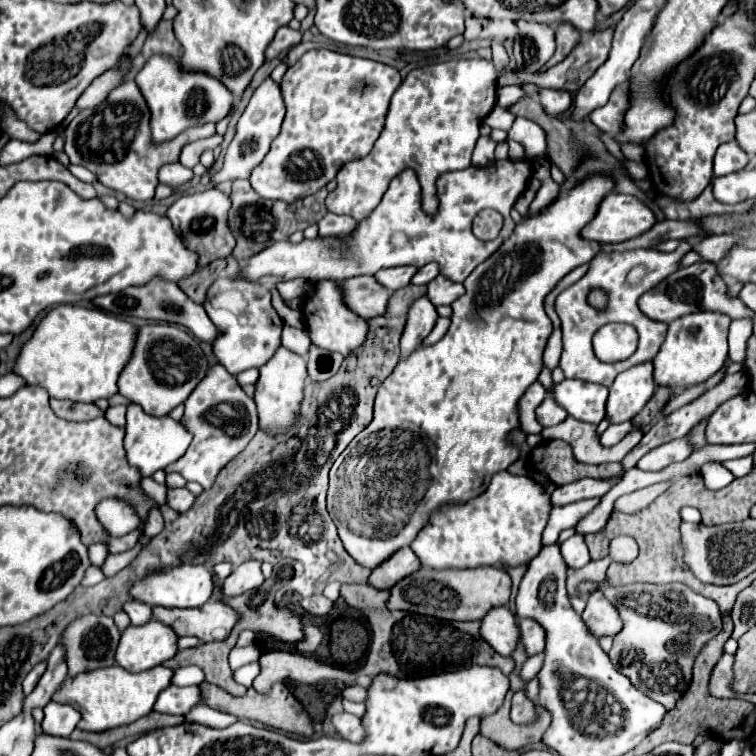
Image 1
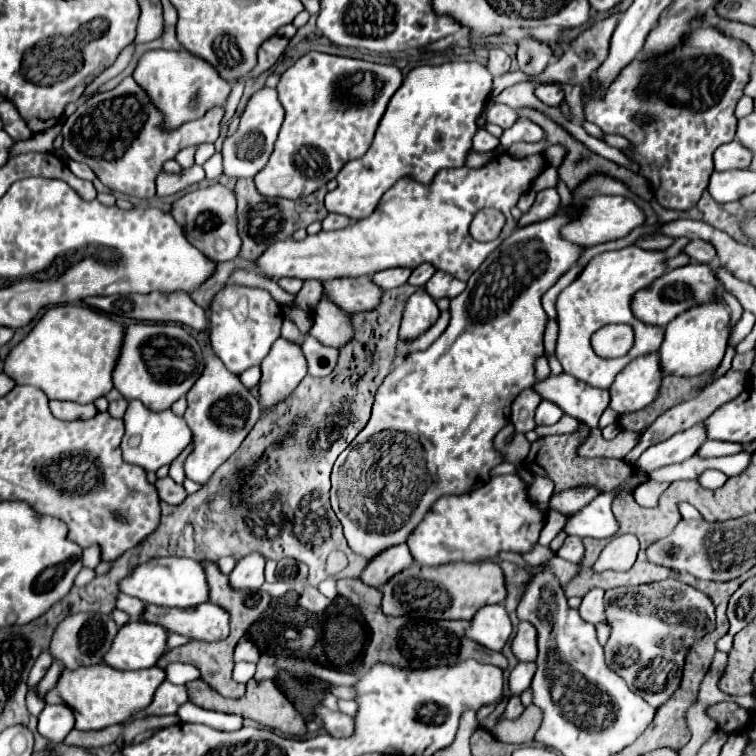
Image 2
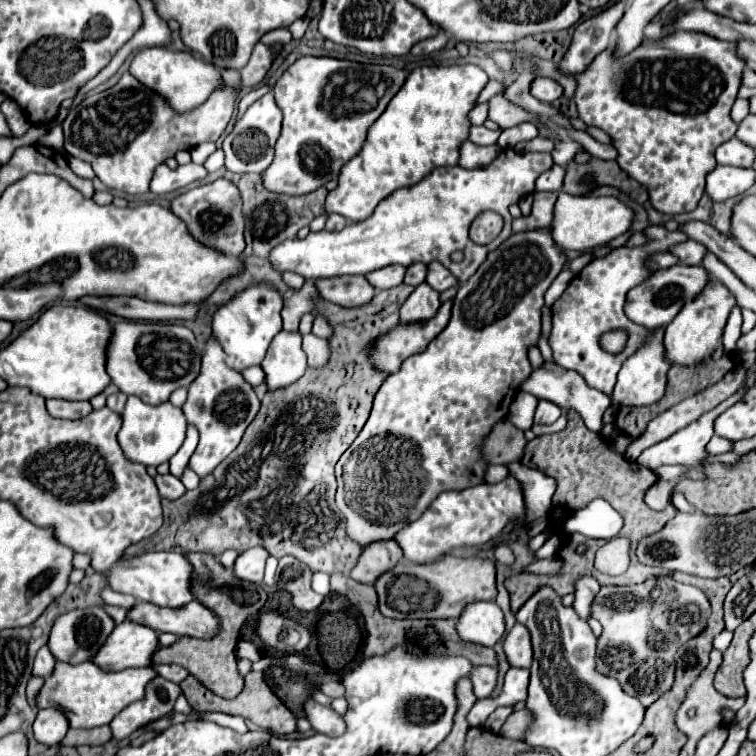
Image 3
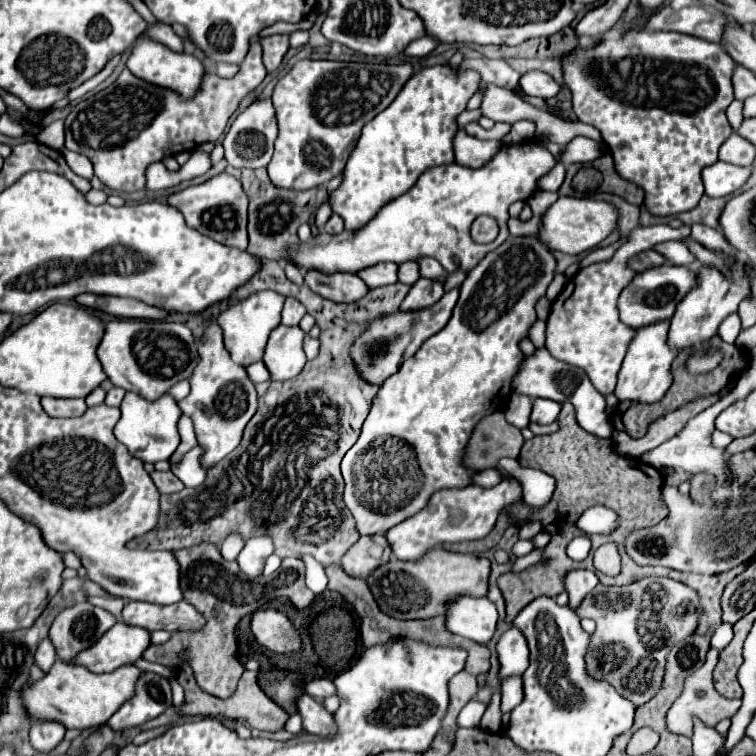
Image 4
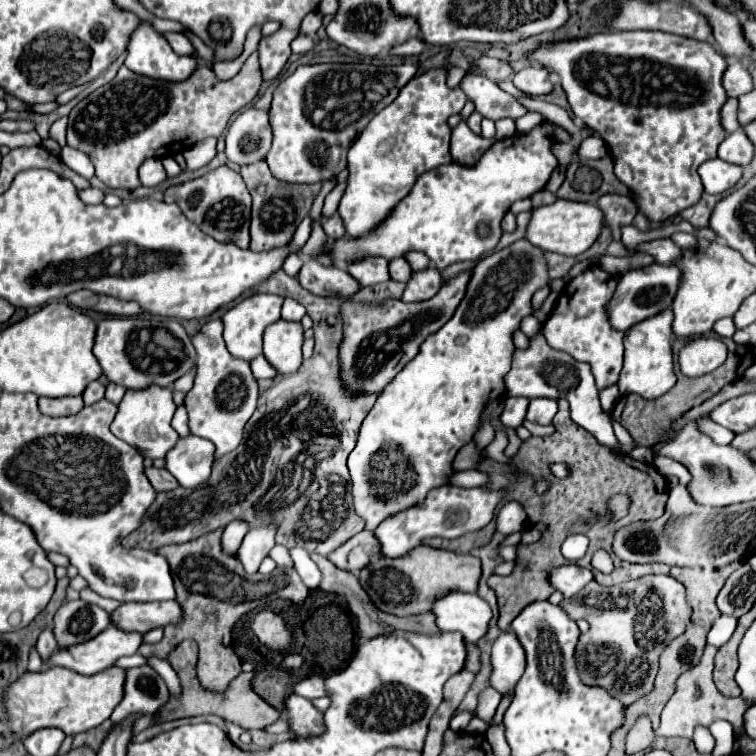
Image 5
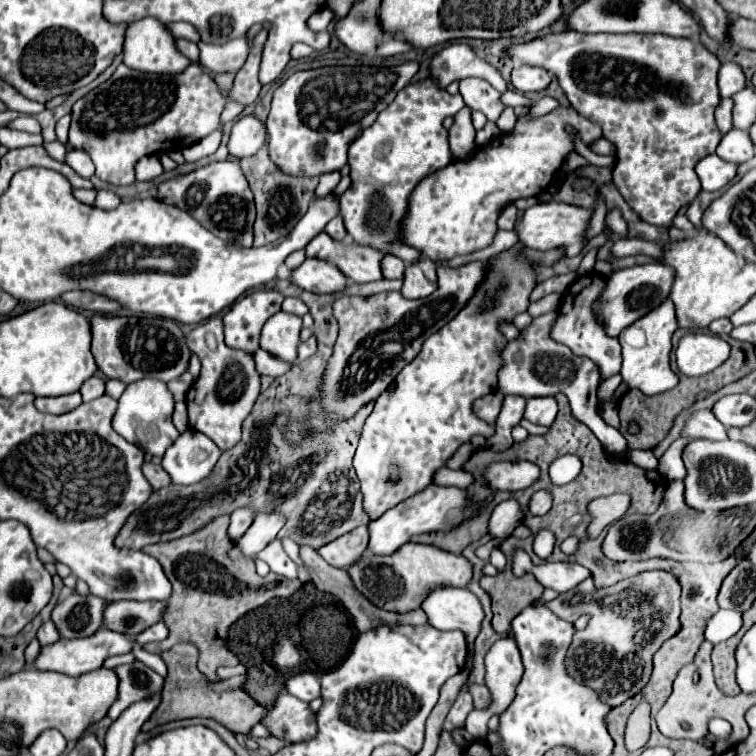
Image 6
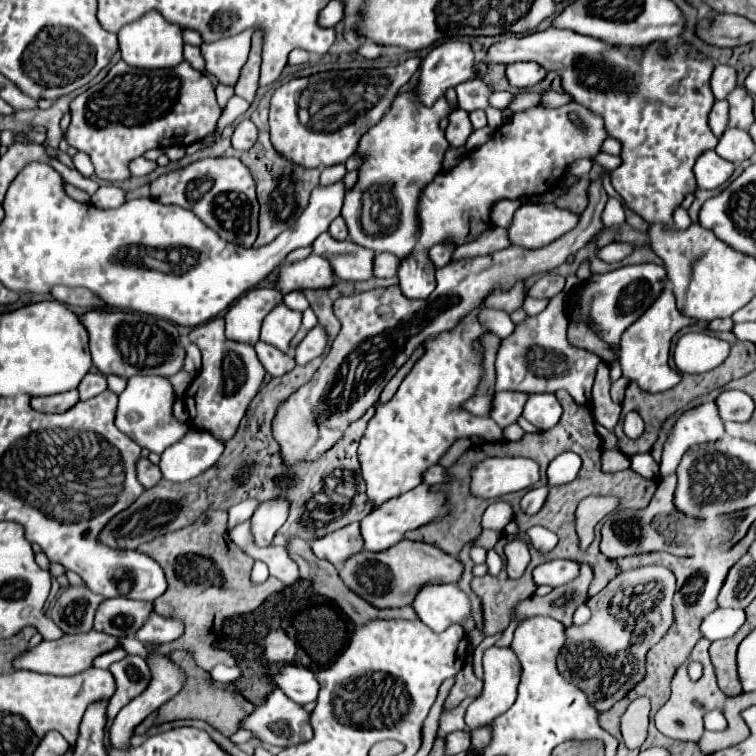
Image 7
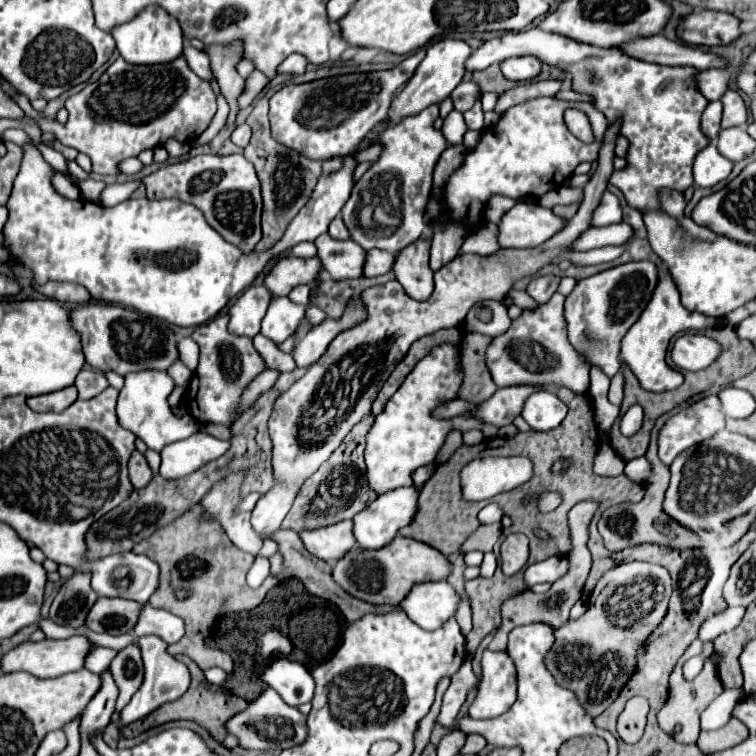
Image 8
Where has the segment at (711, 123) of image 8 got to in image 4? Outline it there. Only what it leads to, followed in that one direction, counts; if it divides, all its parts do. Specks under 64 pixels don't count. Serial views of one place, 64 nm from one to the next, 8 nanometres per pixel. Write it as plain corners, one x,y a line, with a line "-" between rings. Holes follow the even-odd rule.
734,100
734,102
728,106
726,116
728,116
730,126
732,126
734,130
738,130
738,128
740,128
740,124
742,124
742,120
744,120
744,102

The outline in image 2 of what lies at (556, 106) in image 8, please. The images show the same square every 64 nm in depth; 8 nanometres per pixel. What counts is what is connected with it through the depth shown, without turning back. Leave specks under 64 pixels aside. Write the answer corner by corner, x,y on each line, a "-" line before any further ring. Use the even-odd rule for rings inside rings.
498,154
482,168
464,166
464,168
454,168
454,170
440,170
434,176
432,186
424,186
420,182
414,182
410,176
404,176
382,196
380,204
368,218
362,218
344,230
318,232
316,236
306,236
302,242
296,242
292,238
284,242
276,242
256,260
256,268
260,274
264,274
270,280
280,280
288,276
288,278
302,278
302,280
314,278
320,282
328,282
334,278
350,278
350,276
364,276
364,274
372,276
380,270
396,268
396,266
416,268
424,262
432,262
438,270
448,272
450,276
466,282
472,276
472,272
484,262
484,258
488,258
488,254
494,252
500,246
500,242
512,234
512,230
516,228
516,220
512,218
510,208
516,206
518,198
530,188
532,180
546,166
542,154
526,156
520,160
518,158
510,160
510,158
512,158
510,154
-
482,208
496,208
506,216
502,234
494,242
476,242
468,232
474,214

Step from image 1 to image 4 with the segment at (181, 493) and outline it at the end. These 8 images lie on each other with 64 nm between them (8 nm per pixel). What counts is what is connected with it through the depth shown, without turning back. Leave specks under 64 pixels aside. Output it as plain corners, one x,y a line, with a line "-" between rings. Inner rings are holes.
152,472
150,474
156,488
160,490
160,494
176,494
184,488
184,484
180,484
180,480
176,480
176,476
172,472

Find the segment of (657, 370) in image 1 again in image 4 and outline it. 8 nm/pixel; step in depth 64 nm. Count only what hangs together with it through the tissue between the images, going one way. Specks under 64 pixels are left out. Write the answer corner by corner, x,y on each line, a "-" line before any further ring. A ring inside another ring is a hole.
726,260
726,266
732,270
732,278
730,278
730,280
724,278
724,276
722,276
718,270
714,270
714,268
698,268
698,270
696,270
698,288
694,288
692,292
686,294
686,298
684,298
684,300
678,304
678,308
676,308
674,318
670,320
668,346
670,346
672,350
676,350
676,352
680,352
680,350
698,350
700,346
704,346
706,342
710,342
710,340
718,334
718,326
722,324
722,320
724,320
726,316
730,316
732,312
736,312
736,310
738,310
738,304
750,294
750,284
748,284
748,278
746,278
746,274
744,274
744,268
742,268
742,266
736,268
736,264
728,264
728,260

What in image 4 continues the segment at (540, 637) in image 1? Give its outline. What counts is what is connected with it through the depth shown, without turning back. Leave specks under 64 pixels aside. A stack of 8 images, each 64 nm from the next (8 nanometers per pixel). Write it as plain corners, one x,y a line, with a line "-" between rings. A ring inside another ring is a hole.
516,626
502,634
496,650
502,664
500,678
522,674
528,668
528,642
524,640
524,634

